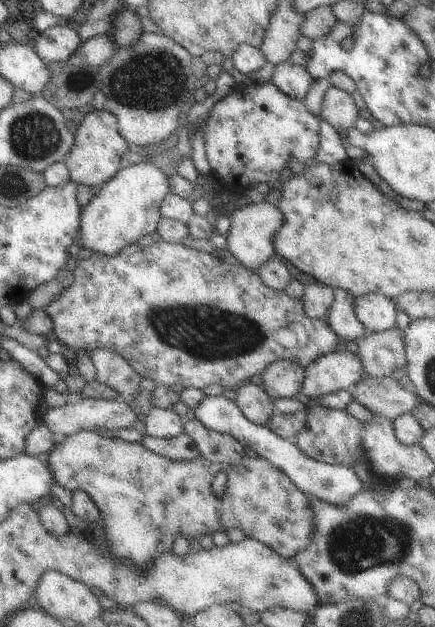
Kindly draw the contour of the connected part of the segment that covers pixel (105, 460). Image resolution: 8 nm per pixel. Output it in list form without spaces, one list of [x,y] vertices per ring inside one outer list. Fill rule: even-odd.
[[[81,430],[55,446],[45,461],[49,462],[55,483],[72,492],[83,490],[91,496],[101,512],[99,531],[103,531],[104,538],[109,540],[111,554],[115,558],[131,562],[141,570],[153,566],[159,554],[173,552],[178,535],[189,541],[199,541],[201,536],[213,536],[216,532],[227,534],[231,528],[238,528],[246,537],[267,544],[285,560],[293,561],[299,550],[305,550],[313,534],[313,512],[308,495],[291,483],[291,478],[283,470],[263,456],[252,458],[246,455],[241,464],[235,465],[208,462],[201,454],[191,462],[184,462],[150,452],[141,443],[116,437],[105,438],[95,432]],[[220,472],[227,473],[228,477],[225,494],[221,499],[215,496],[211,487]]]

